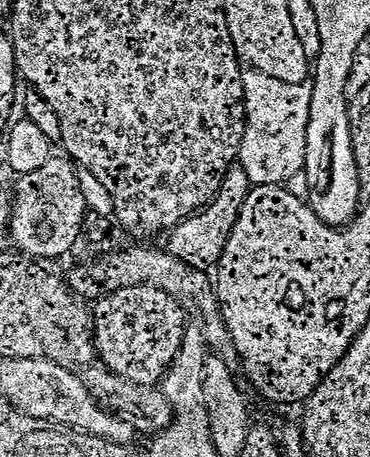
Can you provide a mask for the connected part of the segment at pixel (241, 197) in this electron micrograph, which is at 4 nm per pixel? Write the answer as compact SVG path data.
M239 164L230 166L223 176L219 192L210 200L202 210L185 218L168 231L163 242L164 249L171 256L179 256L183 264L191 264L191 268L199 268L206 272L212 271L223 256L223 248L227 248L227 240L235 228L235 220L239 220L239 212L243 212L243 204L250 192L249 177Z

